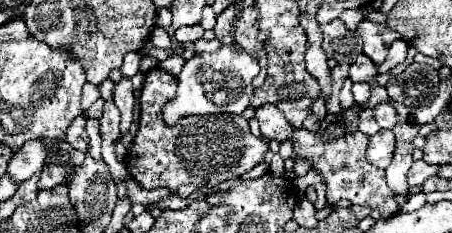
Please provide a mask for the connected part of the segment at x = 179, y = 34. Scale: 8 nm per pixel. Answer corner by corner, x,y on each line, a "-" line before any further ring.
186,25
186,27
180,27
174,31
174,39
178,41
178,45
188,45
188,43
194,43
202,37
204,29
200,25

